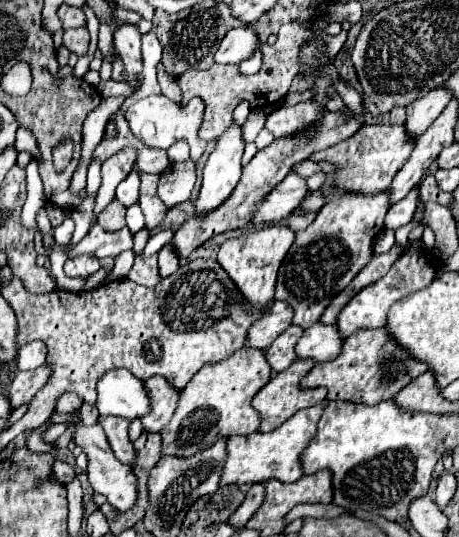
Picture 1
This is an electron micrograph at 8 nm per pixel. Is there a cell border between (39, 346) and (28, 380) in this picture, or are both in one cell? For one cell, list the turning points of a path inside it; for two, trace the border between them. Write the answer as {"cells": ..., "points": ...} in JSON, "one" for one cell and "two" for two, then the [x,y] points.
{"cells":"two","points":[[15,371],[30,371],[33,369],[38,369],[39,367],[42,367],[45,364]]}

